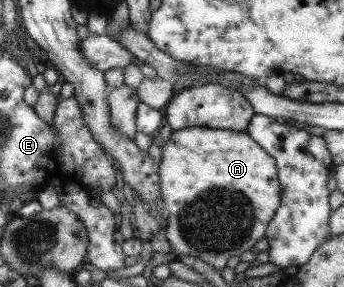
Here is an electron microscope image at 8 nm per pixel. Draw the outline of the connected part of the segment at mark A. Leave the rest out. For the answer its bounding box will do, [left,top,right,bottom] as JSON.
[152,127,282,271]

